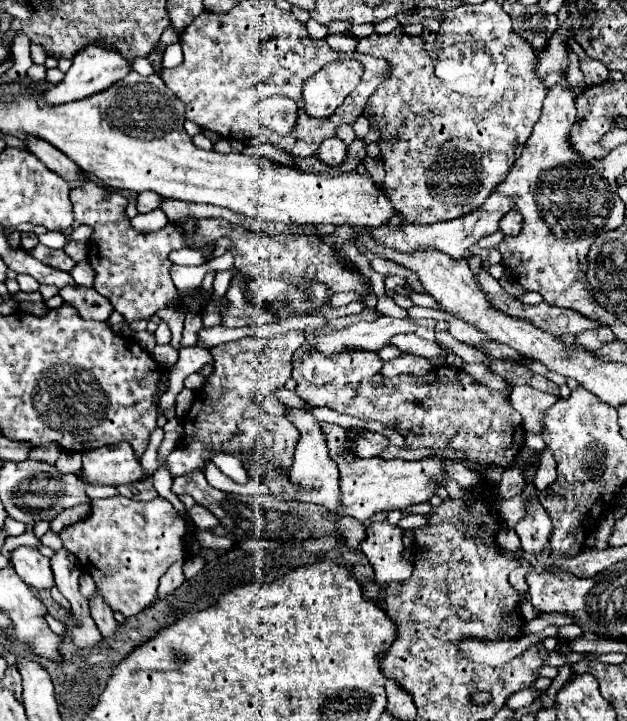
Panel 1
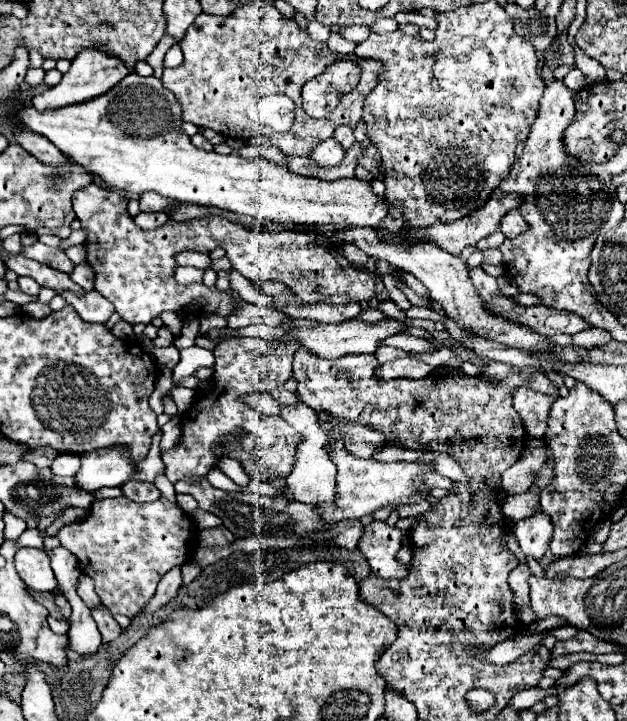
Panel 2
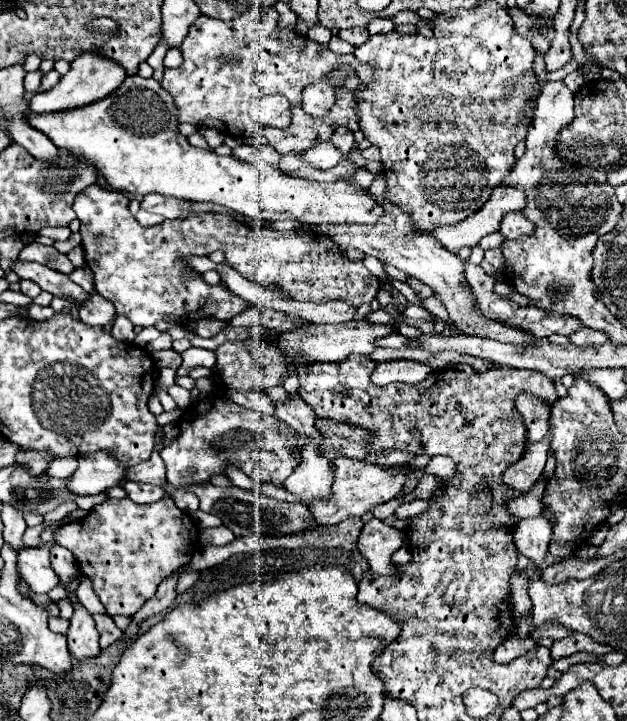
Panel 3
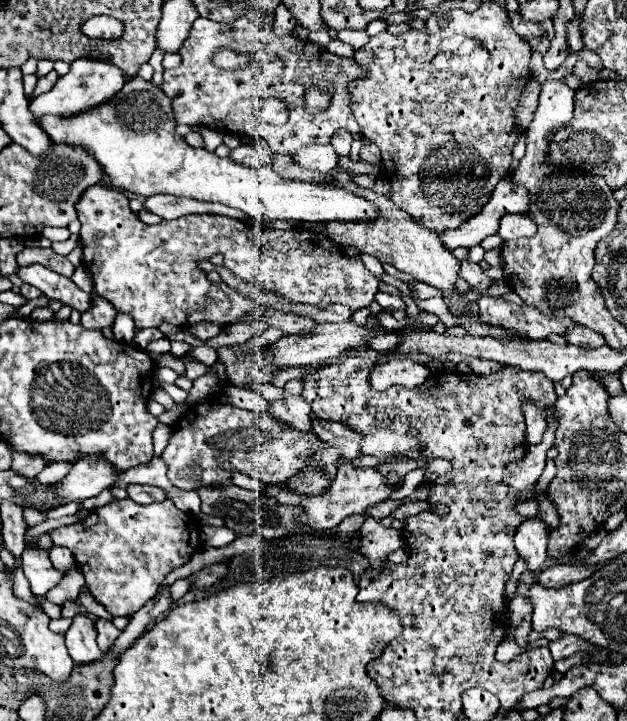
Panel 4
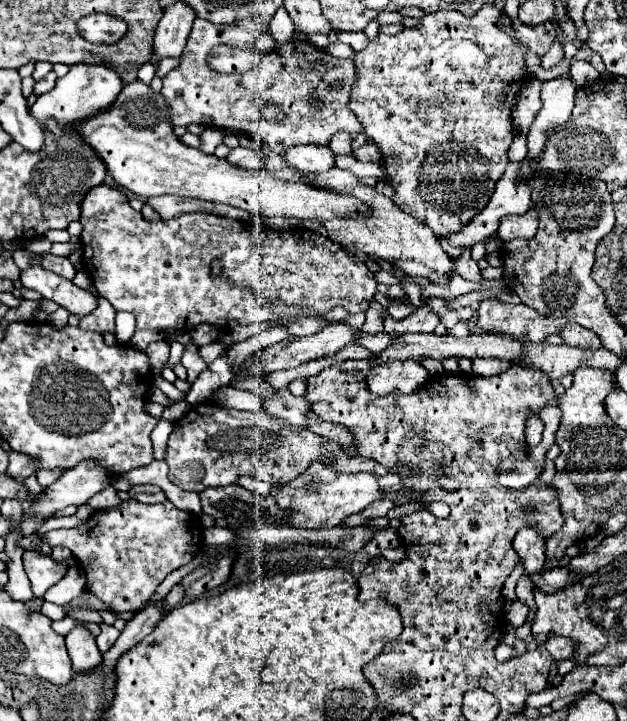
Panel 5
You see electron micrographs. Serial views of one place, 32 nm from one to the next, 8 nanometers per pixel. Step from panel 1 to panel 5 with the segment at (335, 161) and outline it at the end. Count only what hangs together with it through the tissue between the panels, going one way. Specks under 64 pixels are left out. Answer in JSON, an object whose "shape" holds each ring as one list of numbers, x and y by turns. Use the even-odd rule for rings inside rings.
{"shape":[[292,146,284,150,282,156,290,168,302,172,324,172,334,166,334,154,328,146]]}

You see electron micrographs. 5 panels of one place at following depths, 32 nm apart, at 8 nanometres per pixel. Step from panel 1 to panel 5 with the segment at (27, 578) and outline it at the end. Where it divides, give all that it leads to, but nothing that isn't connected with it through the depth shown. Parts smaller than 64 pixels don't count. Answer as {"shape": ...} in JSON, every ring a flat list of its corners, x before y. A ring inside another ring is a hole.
{"shape":[[24,552,24,570,32,582,34,596,44,596,50,586,66,576,68,566,58,564,40,552]]}

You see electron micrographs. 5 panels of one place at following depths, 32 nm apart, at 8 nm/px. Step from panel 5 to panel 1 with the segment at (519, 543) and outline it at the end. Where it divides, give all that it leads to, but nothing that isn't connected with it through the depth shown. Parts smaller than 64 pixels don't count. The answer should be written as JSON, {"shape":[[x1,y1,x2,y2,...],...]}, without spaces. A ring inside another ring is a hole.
{"shape":[[532,482,526,484,524,494,528,494,532,498,532,502,528,504,526,516,514,526,514,532,518,534,524,552,528,552,532,556,540,556,550,540,552,522,550,522,550,516,542,510,542,504,538,502,536,486]]}

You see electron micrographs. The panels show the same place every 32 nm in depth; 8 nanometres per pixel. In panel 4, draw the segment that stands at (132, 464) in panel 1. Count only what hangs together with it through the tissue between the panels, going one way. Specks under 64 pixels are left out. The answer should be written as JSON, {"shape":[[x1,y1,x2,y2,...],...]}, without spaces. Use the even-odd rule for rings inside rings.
{"shape":[[96,456,78,460,72,466,72,470,56,484,54,494,58,502,46,504,44,510,52,510,68,502,80,504,82,500,100,494,104,488,110,488,116,478,118,478,116,468,108,468,108,464,104,464,104,460]]}

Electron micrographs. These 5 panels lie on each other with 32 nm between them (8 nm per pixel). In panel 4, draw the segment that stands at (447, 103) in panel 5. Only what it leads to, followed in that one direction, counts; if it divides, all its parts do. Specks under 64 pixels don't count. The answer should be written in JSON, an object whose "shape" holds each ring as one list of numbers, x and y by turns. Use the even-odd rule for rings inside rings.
{"shape":[[484,2,472,14,464,10,436,12,424,24,426,32,408,30,398,36,382,32,354,52,354,60,362,70,366,68,366,76,356,80,350,108,362,126,362,134,382,152,382,166,392,186,390,200,418,224,426,224,426,228,440,234,458,228,480,212,498,180,512,166,510,150,522,136,516,128,514,110,524,86,532,80,528,68,532,50,512,30,506,10,496,2]]}

